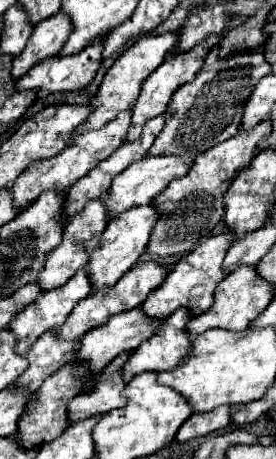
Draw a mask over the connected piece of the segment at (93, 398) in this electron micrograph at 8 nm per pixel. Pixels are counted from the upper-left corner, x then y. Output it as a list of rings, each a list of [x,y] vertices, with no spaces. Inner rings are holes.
[[[125,352],[125,354],[117,356],[101,374],[101,380],[97,382],[95,390],[73,398],[73,402],[67,408],[71,414],[71,422],[79,422],[79,420],[91,418],[95,414],[107,414],[125,404],[123,364],[125,364],[125,360],[131,358],[131,354],[133,352]]]

